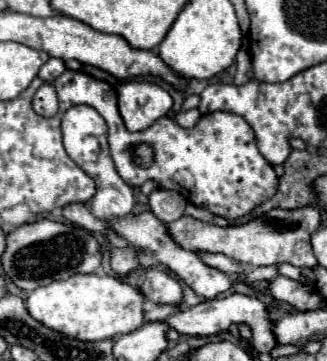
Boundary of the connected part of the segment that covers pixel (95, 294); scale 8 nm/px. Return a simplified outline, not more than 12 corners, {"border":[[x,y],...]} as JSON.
{"border":[[110,275],[34,289],[46,327],[102,341],[144,325],[146,297]]}

